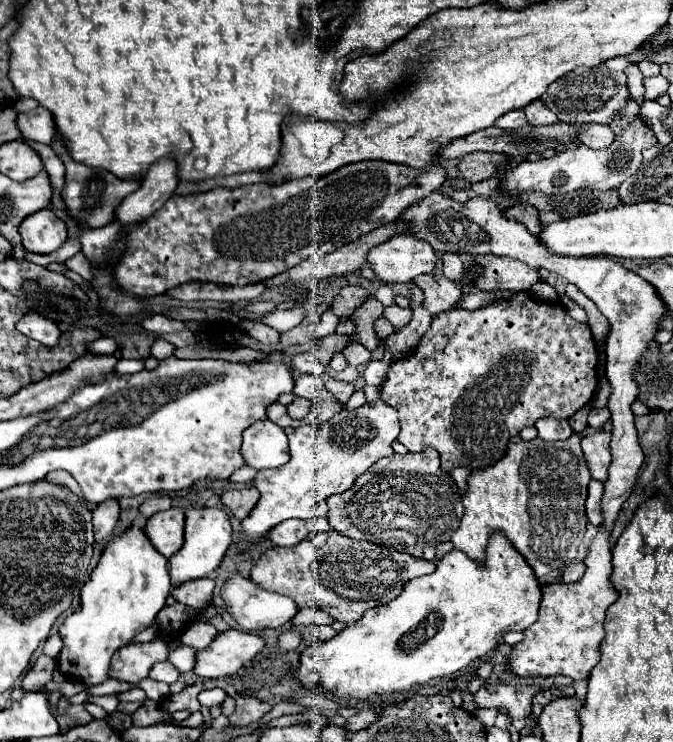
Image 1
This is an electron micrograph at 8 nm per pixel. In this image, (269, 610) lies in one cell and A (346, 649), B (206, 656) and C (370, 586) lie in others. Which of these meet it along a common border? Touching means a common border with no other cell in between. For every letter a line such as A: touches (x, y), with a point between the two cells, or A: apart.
A: apart
B: touches (250, 631)
C: touches (274, 591)

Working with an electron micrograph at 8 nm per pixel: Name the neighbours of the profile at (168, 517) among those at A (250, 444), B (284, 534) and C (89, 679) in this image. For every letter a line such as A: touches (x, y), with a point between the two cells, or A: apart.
A: apart
B: apart
C: touches (152, 544)

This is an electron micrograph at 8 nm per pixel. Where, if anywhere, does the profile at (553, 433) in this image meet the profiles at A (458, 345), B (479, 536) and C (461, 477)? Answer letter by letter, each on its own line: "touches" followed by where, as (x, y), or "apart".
A: touches (551, 418)
B: touches (555, 440)
C: apart

